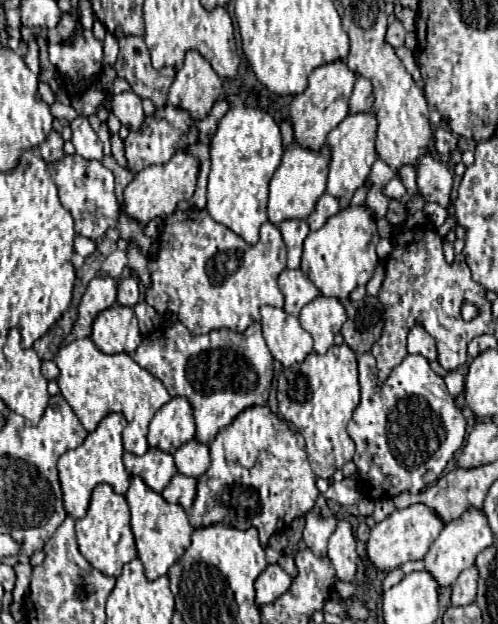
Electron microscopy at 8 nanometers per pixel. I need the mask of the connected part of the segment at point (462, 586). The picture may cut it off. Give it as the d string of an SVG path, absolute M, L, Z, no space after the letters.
M476 567L466 569L460 573L460 577L456 579L456 583L452 585L452 605L454 607L462 607L462 605L470 605L476 599Z

